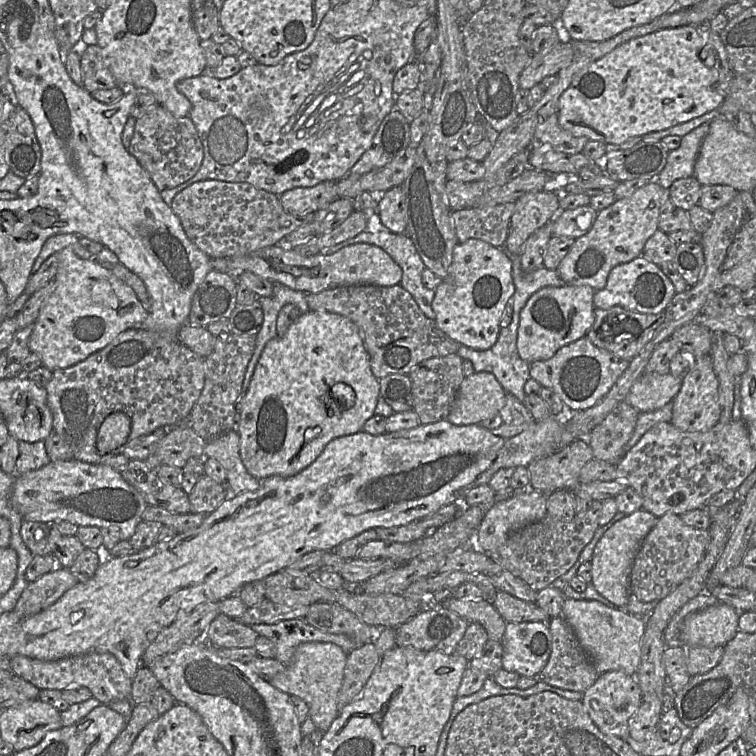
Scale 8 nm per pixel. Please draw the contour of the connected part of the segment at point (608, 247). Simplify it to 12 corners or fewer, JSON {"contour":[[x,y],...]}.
{"contour":[[651,180],[598,212],[556,269],[603,289],[643,254],[668,189]]}

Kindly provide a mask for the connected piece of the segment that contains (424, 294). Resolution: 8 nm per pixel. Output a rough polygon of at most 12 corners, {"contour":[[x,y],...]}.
{"contour":[[362,231],[322,250],[331,255],[357,243],[387,252],[402,269],[399,285],[435,321],[435,289],[421,281],[426,267],[406,233]]}

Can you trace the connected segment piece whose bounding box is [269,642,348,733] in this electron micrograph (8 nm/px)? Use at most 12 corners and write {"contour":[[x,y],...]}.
{"contour":[[299,644],[269,682],[303,699],[322,733],[339,714],[348,654]]}

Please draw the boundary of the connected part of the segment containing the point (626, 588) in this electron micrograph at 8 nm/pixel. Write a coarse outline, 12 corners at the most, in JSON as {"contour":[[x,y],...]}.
{"contour":[[640,509],[615,522],[591,562],[594,588],[624,608],[634,558],[658,518]]}

